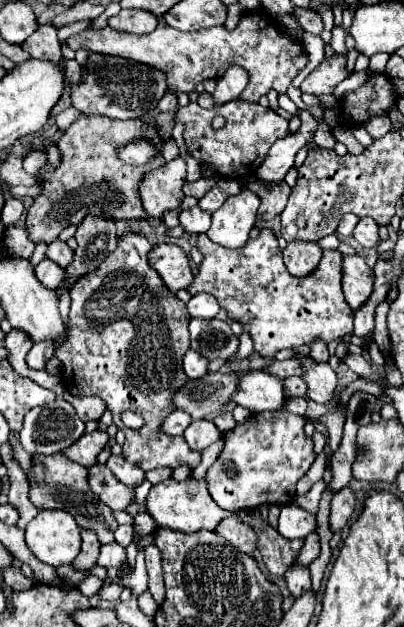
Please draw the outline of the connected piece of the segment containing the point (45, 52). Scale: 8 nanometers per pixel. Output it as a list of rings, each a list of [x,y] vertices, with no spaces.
[[[38,26],[38,30],[22,44],[22,48],[38,60],[50,60],[50,62],[60,62],[60,40],[56,34],[54,26]]]

